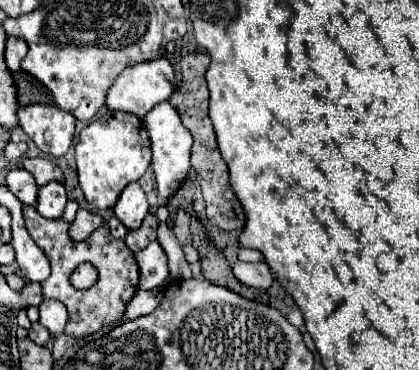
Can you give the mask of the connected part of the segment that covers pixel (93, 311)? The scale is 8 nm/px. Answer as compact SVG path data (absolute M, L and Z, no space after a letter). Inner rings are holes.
M23 205L23 213L25 213L29 235L43 249L43 253L47 255L51 263L51 275L41 283L43 297L57 299L67 307L69 321L63 333L67 337L87 337L87 335L97 333L103 327L119 323L125 315L127 303L133 299L139 287L139 265L131 249L127 249L125 241L113 239L109 233L109 227L99 227L91 233L91 237L77 243L67 233L67 221L45 219L35 211L35 207L27 207L27 205ZM79 263L93 263L93 267L99 273L99 279L91 289L77 291L69 283L69 277L77 269Z

